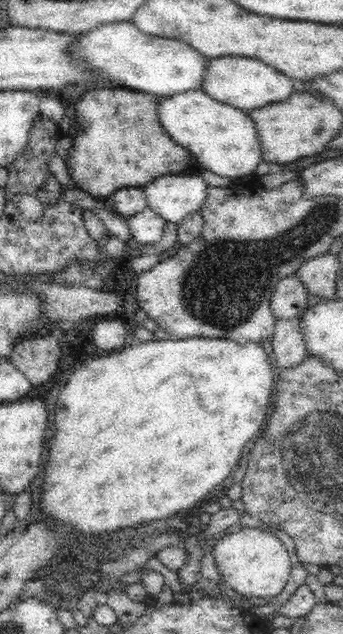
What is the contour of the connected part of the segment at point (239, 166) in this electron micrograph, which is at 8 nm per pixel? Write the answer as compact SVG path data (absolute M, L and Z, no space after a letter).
M201 89L187 90L172 96L157 97L157 105L158 119L166 134L176 144L185 148L191 156L194 156L202 169L210 170L218 176L235 179L254 173L258 163L264 161L254 123L248 119L247 112L232 107L230 104L218 102Z

